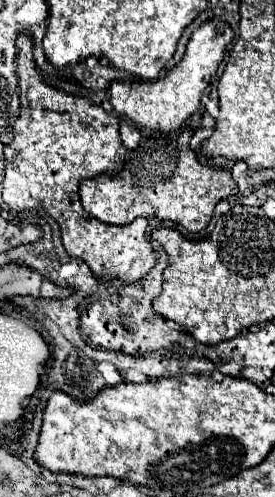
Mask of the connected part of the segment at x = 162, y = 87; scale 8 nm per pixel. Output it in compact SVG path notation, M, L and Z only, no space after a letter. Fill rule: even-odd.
M212 19L198 27L188 45L182 61L168 71L164 79L158 81L136 81L136 83L110 83L110 103L114 111L126 119L130 119L136 127L146 127L150 131L160 131L162 135L168 135L182 127L182 123L200 107L200 99L212 77L216 75L218 63L224 59L226 45L232 41L234 33L228 23L220 19Z

